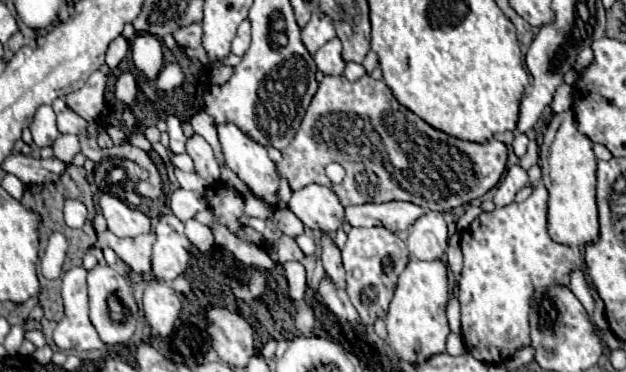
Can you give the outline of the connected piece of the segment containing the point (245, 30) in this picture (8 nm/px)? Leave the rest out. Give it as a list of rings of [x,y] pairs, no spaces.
[[[244,21],[240,27],[238,27],[238,33],[232,41],[232,53],[242,57],[246,53],[246,49],[250,47],[250,23]]]

